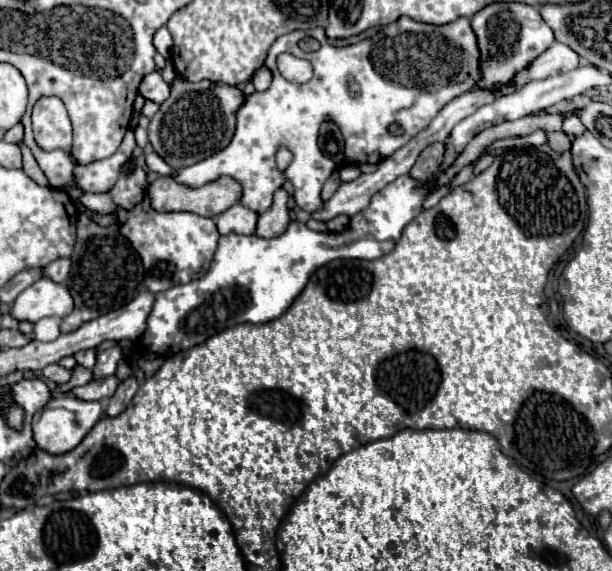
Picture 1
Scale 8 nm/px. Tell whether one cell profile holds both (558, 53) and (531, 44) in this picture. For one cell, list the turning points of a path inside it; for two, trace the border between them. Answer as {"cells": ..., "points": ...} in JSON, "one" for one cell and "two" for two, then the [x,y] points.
{"cells":"two","points":[[515,84],[515,76],[524,72],[537,59],[537,56],[540,56],[556,41]]}

